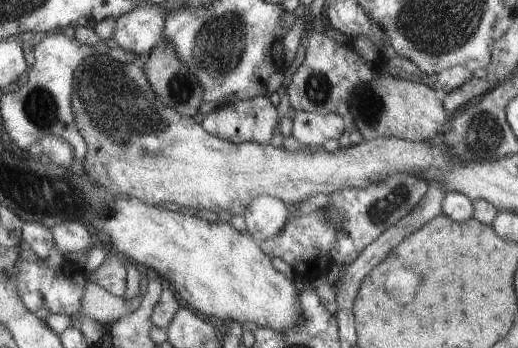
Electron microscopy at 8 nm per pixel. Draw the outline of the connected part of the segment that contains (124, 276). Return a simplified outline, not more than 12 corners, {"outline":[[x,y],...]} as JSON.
{"outline":[[111,252],[90,280],[124,297],[128,283],[126,259]]}

